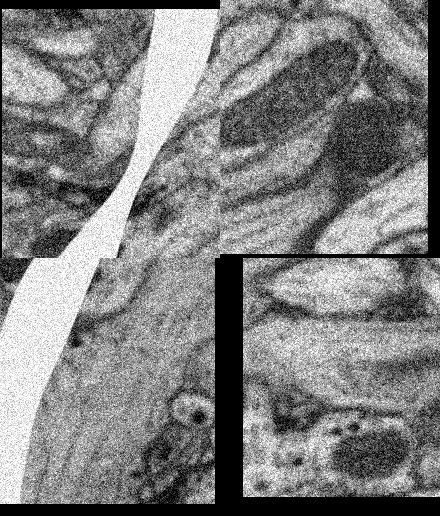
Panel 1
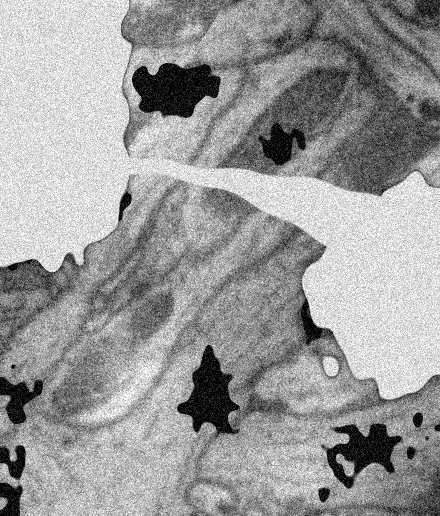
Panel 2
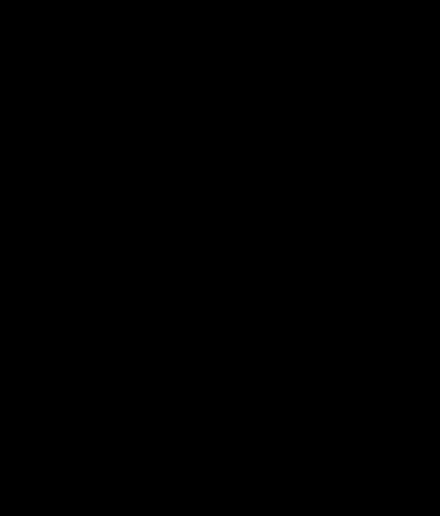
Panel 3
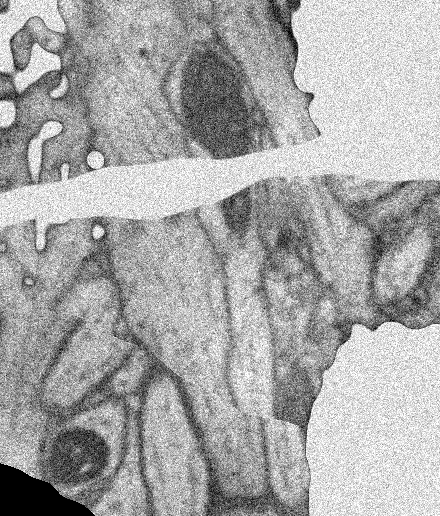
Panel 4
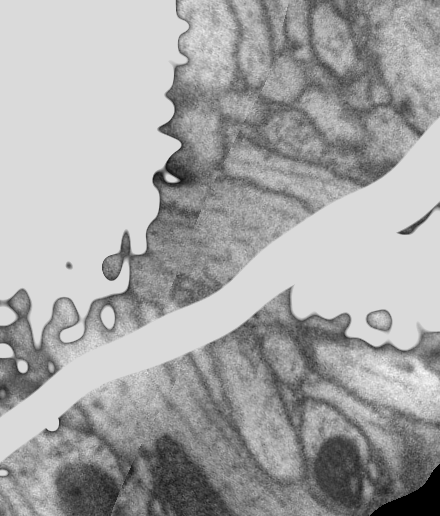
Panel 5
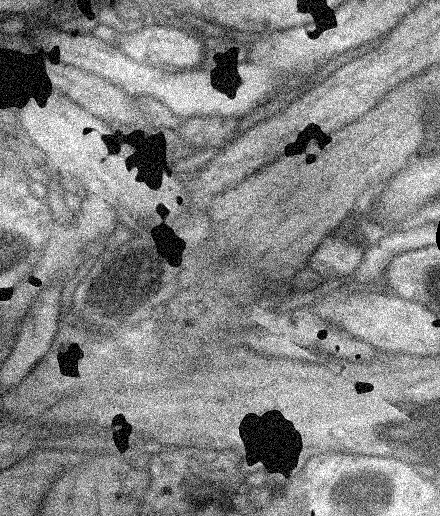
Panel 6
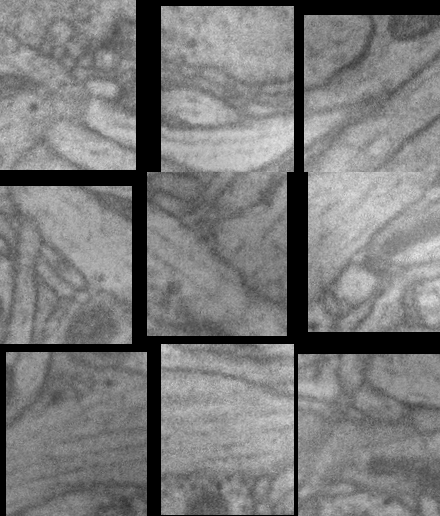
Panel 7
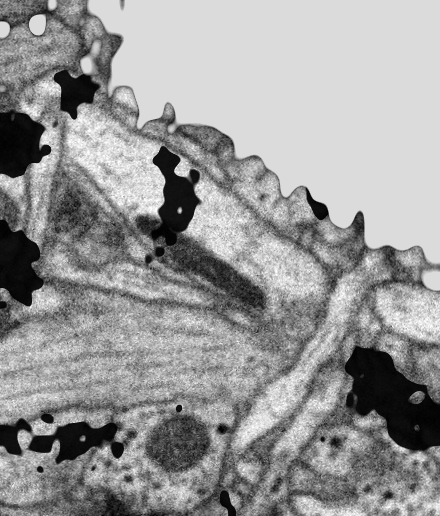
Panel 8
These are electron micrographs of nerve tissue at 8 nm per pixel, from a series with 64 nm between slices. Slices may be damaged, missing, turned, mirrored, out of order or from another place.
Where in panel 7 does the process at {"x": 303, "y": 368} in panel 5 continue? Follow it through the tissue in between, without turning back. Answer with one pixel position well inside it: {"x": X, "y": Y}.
{"x": 355, "y": 285}

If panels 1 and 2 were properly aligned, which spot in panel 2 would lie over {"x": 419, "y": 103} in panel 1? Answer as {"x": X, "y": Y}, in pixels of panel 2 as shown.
{"x": 414, "y": 109}

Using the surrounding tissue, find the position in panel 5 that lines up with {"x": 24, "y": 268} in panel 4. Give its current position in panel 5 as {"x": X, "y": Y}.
{"x": 146, "y": 415}

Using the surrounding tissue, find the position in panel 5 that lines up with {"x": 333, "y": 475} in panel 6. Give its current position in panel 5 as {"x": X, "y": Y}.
{"x": 90, "y": 463}

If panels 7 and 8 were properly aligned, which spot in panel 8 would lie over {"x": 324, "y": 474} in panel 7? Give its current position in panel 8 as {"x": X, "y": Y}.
{"x": 309, "y": 402}

